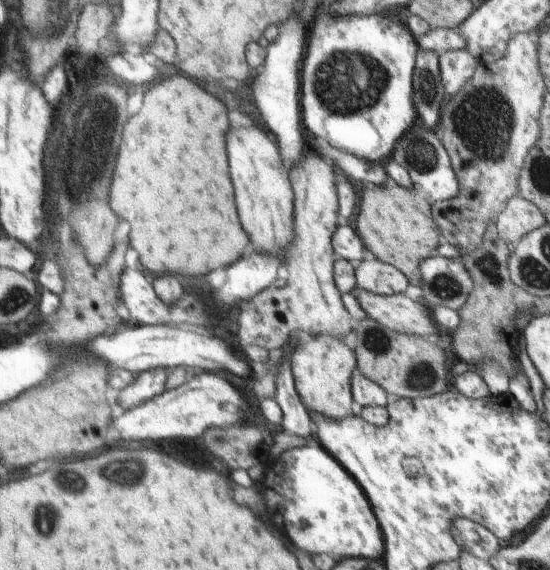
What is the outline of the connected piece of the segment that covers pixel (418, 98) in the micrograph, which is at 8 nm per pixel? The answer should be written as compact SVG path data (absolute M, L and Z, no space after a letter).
M417 47L414 100L421 122L432 131L435 131L435 124L439 120L437 112L440 104L446 98L440 83L438 56L435 51Z

